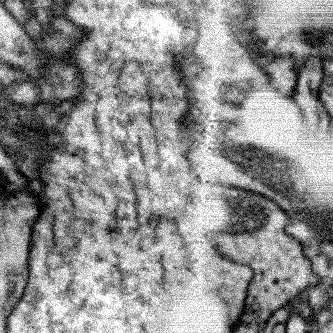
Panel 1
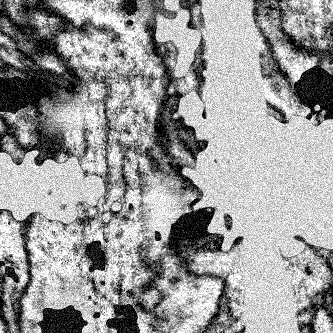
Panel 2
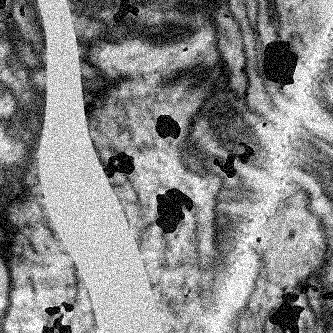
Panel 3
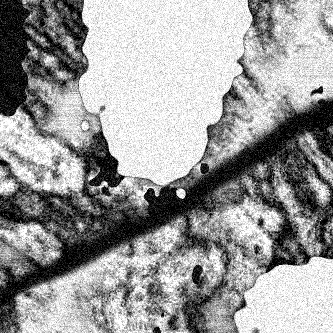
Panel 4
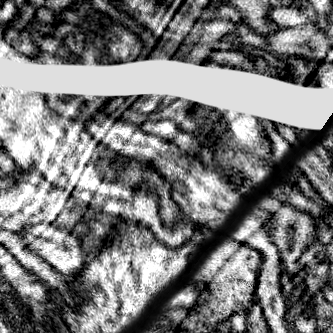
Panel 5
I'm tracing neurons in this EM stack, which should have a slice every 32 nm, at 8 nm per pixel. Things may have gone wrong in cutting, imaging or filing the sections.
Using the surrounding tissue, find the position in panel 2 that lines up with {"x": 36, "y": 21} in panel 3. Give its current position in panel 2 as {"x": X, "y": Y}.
{"x": 31, "y": 14}

